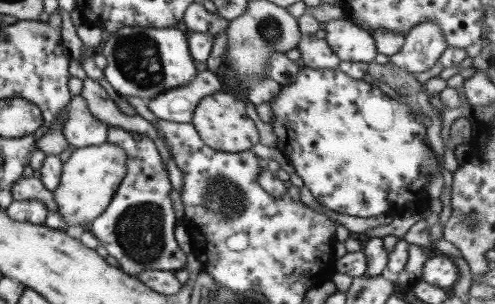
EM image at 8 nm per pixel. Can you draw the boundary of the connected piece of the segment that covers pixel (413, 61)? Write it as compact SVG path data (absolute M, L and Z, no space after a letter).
M423 20L404 38L404 46L386 58L394 67L421 79L439 69L440 56L448 48L439 24Z

